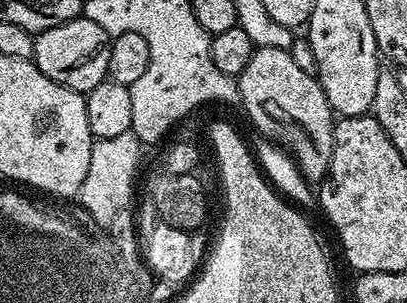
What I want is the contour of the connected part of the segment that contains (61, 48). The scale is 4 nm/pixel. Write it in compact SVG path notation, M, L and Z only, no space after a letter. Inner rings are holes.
M79 16L71 23L63 23L60 27L51 27L51 31L36 34L33 39L34 65L47 75L47 79L55 79L63 87L71 91L88 95L100 81L109 75L109 60L111 35L99 27L99 23L91 23L91 19Z

